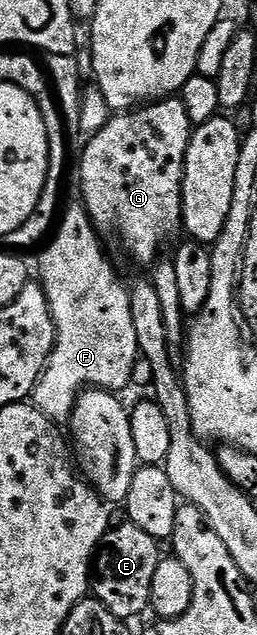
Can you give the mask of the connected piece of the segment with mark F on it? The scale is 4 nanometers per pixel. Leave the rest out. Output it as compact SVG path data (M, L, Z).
M76 201L73 207L67 207L63 208L58 226L47 240L48 248L40 255L38 282L46 293L54 317L56 344L48 358L46 369L41 373L30 396L34 406L58 425L67 424L71 420L74 405L83 391L99 389L113 393L123 392L123 387L131 381L132 374L136 371L136 359L141 358L138 333L134 333L129 288L120 284L115 269L108 264L108 259L104 256L105 244L97 235L96 226L92 224L92 218L83 202Z

